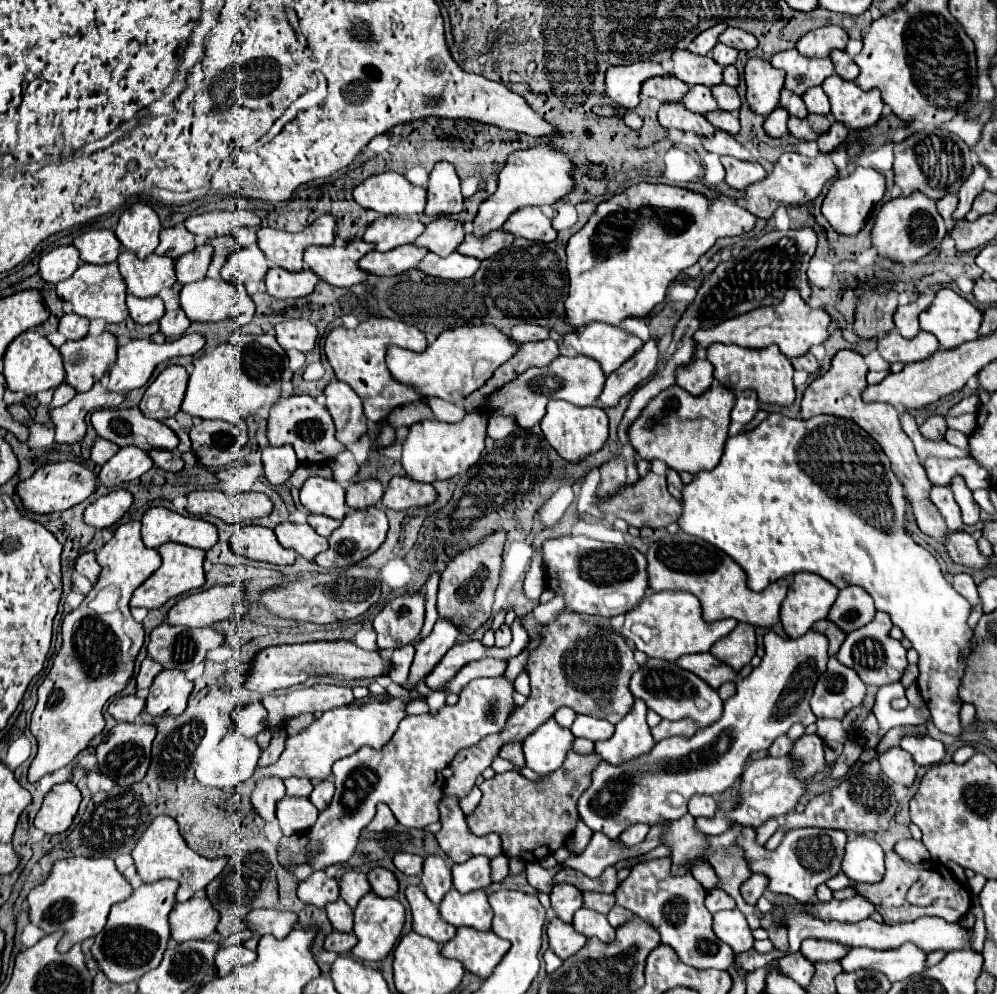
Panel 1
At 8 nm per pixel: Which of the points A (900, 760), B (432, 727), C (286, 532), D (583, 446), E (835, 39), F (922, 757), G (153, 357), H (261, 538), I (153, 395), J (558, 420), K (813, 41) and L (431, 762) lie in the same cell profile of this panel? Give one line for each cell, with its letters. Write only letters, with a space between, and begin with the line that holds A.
A
B L
C
D J
E K
F
G
H
I

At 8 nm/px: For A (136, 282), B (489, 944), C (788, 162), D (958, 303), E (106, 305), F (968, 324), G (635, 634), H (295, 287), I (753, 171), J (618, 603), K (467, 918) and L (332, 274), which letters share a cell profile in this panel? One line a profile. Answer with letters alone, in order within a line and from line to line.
A
B
C
D F
E
G
H
I
J
K
L

